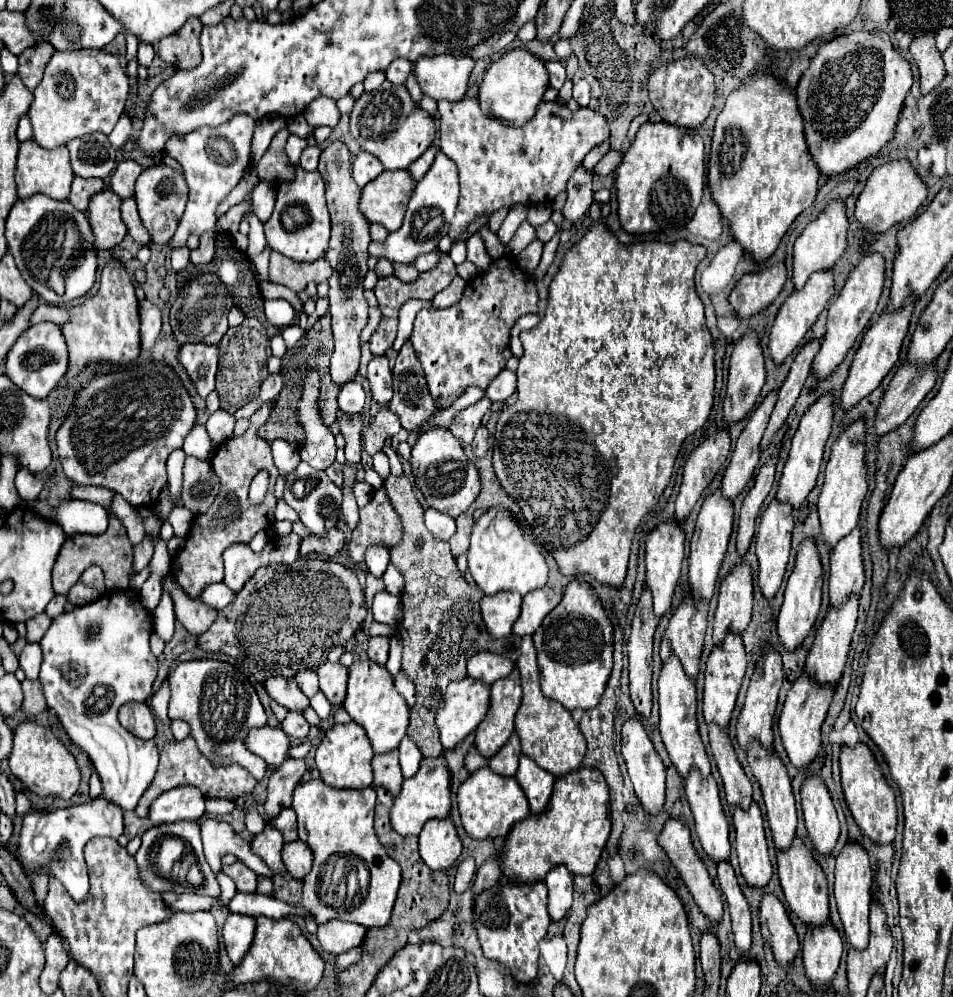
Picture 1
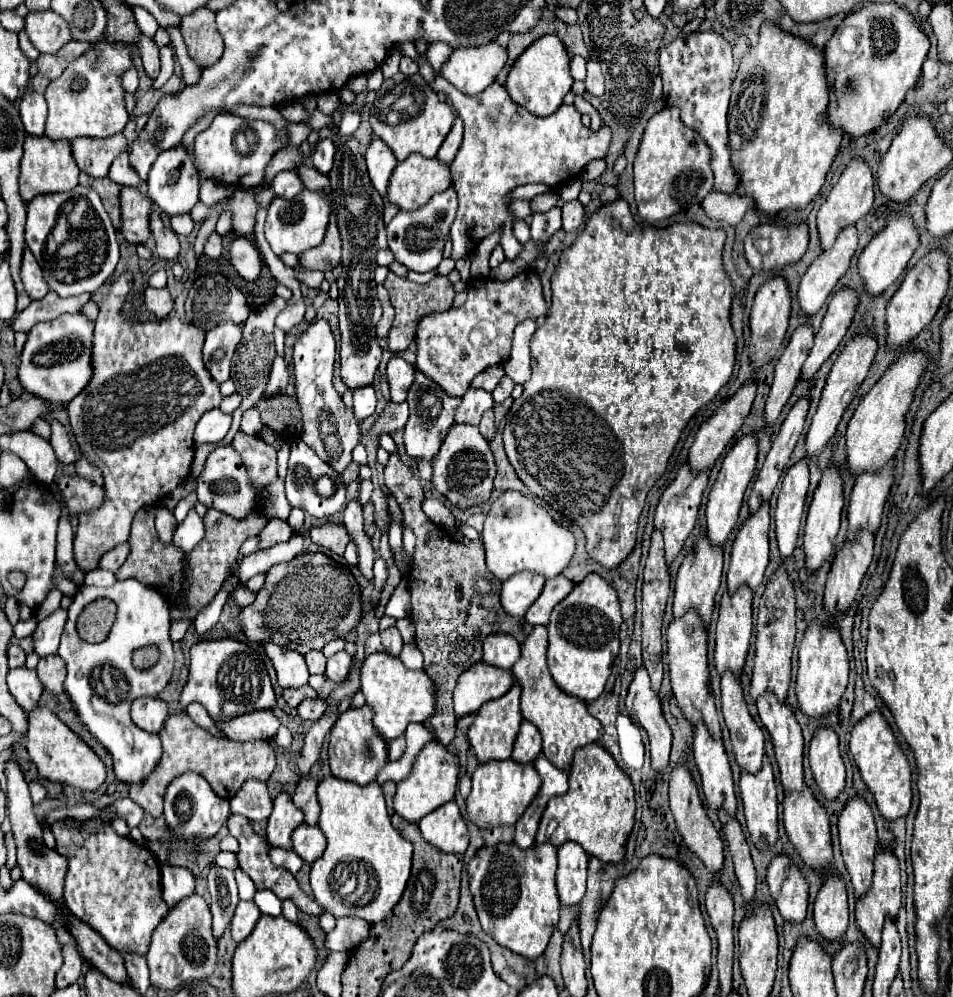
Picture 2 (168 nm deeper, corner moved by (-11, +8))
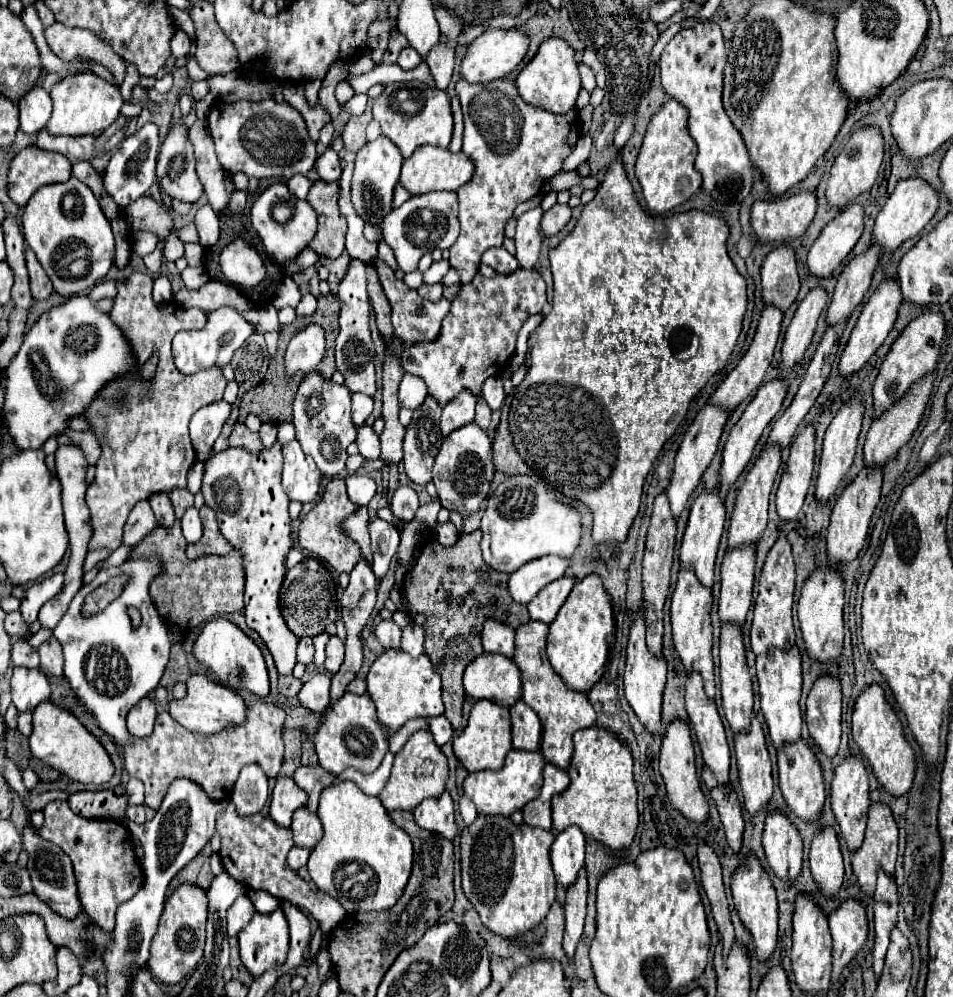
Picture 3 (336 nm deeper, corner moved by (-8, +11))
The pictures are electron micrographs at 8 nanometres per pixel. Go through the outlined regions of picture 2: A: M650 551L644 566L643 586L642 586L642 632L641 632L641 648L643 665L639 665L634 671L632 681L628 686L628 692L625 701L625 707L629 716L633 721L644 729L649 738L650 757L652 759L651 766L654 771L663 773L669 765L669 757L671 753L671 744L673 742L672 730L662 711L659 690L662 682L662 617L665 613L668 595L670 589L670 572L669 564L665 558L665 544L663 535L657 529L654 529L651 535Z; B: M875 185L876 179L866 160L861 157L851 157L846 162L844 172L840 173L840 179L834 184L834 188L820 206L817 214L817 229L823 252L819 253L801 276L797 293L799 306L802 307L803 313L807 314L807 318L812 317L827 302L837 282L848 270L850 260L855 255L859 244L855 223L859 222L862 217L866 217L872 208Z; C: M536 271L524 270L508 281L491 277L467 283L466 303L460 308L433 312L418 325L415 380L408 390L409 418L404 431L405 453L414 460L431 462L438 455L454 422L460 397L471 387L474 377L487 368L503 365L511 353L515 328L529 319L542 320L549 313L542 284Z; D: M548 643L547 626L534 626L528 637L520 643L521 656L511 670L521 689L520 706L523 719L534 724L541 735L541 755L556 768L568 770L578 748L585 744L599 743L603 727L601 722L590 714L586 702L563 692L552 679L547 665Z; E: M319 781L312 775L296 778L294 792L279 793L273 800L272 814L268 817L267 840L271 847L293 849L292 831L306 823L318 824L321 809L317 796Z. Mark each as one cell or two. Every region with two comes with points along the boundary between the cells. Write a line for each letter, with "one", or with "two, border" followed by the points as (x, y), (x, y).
A: two, border (642, 665), (645, 667), (651, 686), (657, 691)
B: two, border (854, 225), (849, 224), (845, 226), (837, 234), (831, 246), (823, 251)
C: two, border (415, 371), (421, 371), (448, 395), (459, 397)
D: one
E: two, border (292, 794), (291, 800), (304, 816), (304, 822)

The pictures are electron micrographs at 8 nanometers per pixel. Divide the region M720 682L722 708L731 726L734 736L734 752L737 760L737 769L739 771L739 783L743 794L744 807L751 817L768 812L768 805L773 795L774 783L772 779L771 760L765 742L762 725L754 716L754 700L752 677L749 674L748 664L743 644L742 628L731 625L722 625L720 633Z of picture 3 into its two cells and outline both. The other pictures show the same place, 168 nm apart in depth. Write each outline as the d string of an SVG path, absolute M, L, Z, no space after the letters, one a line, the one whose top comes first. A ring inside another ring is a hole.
M722 625L720 633L720 682L721 682L721 699L722 708L727 717L734 734L746 734L751 728L752 716L754 715L754 700L752 677L749 674L748 664L743 644L742 628L731 625Z
M752 716L751 728L746 734L735 734L734 736L734 752L737 760L737 769L739 771L739 783L741 783L741 791L743 794L744 807L751 817L768 812L768 805L773 795L774 783L772 779L771 760L765 742L766 738L763 734L763 728L756 717Z

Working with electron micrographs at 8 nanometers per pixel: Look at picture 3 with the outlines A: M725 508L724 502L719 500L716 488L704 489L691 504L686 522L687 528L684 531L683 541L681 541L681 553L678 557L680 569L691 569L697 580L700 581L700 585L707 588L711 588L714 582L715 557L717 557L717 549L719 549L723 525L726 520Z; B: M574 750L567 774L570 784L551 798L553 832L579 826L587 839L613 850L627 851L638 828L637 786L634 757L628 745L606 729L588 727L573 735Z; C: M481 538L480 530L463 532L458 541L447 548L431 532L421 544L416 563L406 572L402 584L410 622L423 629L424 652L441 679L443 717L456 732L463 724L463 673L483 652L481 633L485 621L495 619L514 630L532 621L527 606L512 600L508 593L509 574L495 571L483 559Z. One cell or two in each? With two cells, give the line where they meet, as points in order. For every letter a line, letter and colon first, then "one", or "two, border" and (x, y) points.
A: one
B: one
C: one

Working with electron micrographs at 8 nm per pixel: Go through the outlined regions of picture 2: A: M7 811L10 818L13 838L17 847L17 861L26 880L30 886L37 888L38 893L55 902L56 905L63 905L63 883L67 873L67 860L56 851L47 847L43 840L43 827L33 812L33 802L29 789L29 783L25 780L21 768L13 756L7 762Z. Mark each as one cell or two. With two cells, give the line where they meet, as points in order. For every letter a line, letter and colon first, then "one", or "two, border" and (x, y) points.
A: one

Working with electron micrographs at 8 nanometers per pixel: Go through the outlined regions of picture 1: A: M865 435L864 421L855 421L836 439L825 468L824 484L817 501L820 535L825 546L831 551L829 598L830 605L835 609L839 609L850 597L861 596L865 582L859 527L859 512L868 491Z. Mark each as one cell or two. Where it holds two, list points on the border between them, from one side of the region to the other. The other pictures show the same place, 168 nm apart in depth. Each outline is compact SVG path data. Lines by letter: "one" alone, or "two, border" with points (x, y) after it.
A: two, border (858, 526), (845, 535), (832, 548), (832, 551)

